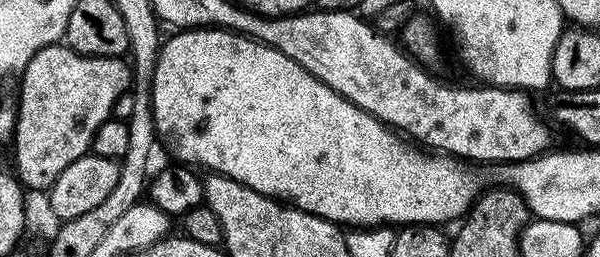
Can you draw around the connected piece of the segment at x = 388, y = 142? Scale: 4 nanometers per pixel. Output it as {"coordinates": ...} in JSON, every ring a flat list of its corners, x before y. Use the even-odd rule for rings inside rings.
{"coordinates":[[187,29,170,36,174,37,167,36,162,42,161,49,158,50,158,62,150,88,150,102,154,113,154,131,157,140,161,144,162,141,166,144,167,151,174,156,171,158,191,167,203,165,210,173,222,173,260,195,273,197,275,201,323,217,324,220,333,221,342,227,401,227,404,225,442,227,445,226,445,221,457,222,465,218,470,211,470,206,478,200,480,196,478,177,470,170,473,168,465,160,439,155,434,151,423,151,417,144,403,139,397,132,392,131,391,126,383,125,368,111,358,109,351,101,332,91,332,87,320,83,320,79,304,71,300,63,288,59,288,55,284,55,279,49,273,49,270,45,264,45,240,33,229,33,226,29]]}

